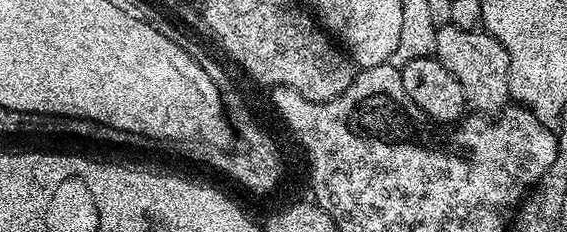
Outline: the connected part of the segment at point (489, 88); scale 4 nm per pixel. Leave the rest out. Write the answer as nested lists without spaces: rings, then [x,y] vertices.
[[[451,25],[441,26],[436,32],[435,58],[439,59],[442,65],[446,65],[446,69],[450,69],[454,77],[458,77],[464,102],[473,112],[492,117],[509,106],[510,57],[504,46],[487,31],[458,29]]]

